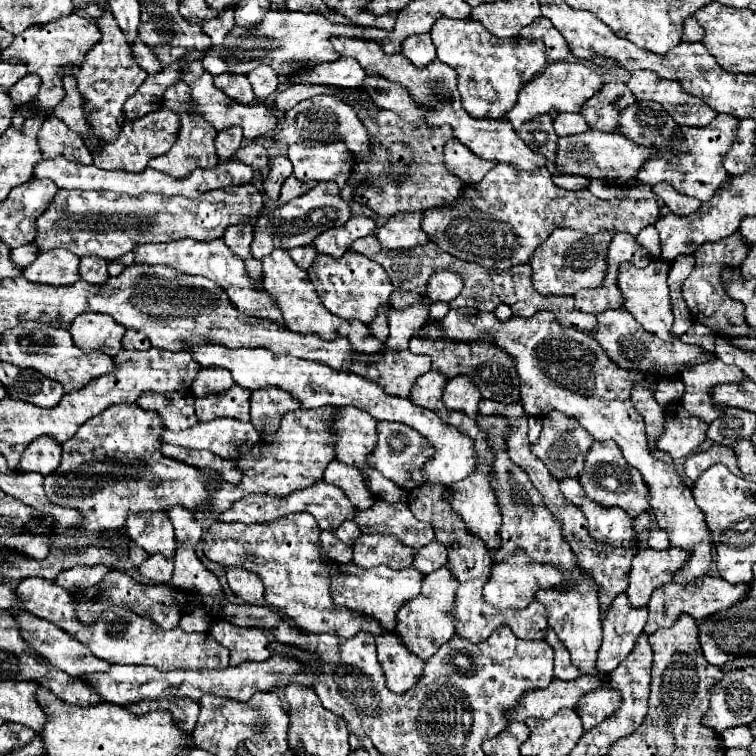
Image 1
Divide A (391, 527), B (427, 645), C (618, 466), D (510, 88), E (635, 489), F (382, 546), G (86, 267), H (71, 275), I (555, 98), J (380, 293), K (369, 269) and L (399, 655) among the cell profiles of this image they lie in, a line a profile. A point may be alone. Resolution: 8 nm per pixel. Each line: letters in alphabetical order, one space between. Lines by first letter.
A
B
C E
D
F
G
H
I
J K
L

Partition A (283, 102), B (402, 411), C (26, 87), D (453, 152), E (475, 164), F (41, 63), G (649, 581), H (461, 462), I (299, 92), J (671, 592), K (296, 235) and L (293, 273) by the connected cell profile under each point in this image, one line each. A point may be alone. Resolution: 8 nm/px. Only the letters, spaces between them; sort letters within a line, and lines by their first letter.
A I
B H
C
D E
F
G
J
K
L

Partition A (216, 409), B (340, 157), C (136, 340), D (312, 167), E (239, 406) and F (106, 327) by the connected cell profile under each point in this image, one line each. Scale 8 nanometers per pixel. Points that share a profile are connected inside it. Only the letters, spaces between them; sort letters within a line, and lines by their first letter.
A E
B D
C
F

